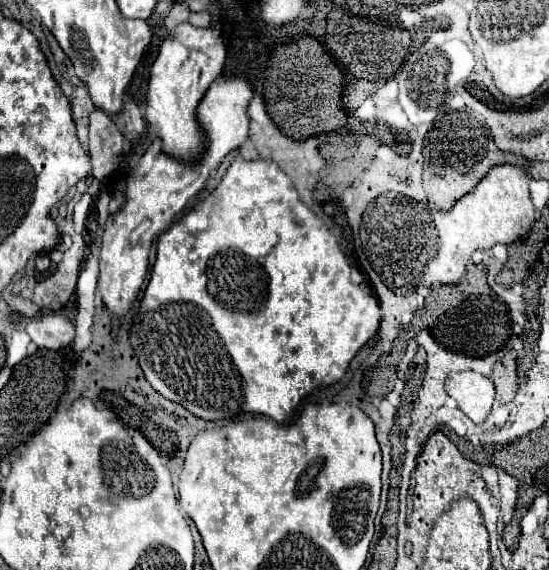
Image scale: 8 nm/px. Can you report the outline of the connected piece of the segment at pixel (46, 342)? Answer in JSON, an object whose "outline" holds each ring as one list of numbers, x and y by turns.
{"outline":[[49,314,29,322,27,334,39,348,59,350,59,348,65,348,73,340,75,330,73,330,73,322,69,322,65,316]]}

